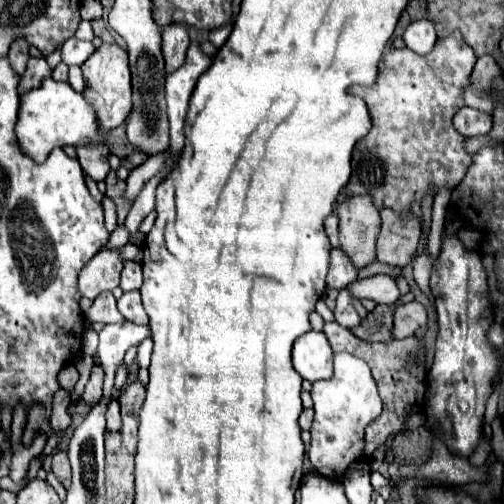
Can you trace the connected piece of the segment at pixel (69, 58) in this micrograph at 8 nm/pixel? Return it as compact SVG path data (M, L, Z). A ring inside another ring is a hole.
M69 38L61 46L61 60L67 66L73 66L73 64L79 64L81 66L93 52L95 52L95 46L91 42L83 42L83 40L77 40L77 38Z

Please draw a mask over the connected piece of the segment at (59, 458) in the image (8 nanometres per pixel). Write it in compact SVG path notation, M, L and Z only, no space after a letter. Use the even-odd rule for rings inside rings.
M67 452L53 454L53 474L57 476L57 480L59 480L65 488L69 488L69 484L71 484L71 466L69 466Z

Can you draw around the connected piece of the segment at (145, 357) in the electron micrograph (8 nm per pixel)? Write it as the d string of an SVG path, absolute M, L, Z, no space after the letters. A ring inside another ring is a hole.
M147 338L137 346L137 364L139 368L149 368L149 358L151 358L151 350L153 350L153 340Z

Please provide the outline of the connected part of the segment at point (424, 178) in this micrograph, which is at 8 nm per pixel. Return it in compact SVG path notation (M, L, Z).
M453 32L447 38L437 40L435 48L427 56L419 56L409 48L401 50L389 48L381 58L381 68L375 84L367 88L353 86L349 90L351 94L357 94L365 100L373 120L373 128L363 140L359 140L359 144L353 150L353 160L351 160L353 174L345 186L347 196L369 194L379 210L393 208L399 214L415 214L421 218L421 198L429 182L433 182L437 188L441 186L455 188L463 180L471 164L471 156L463 150L465 136L461 136L453 128L451 118L459 108L465 106L465 102L461 100L461 92L469 84L475 60L477 56L469 48L469 44L465 44L465 40L461 38L461 32Z

